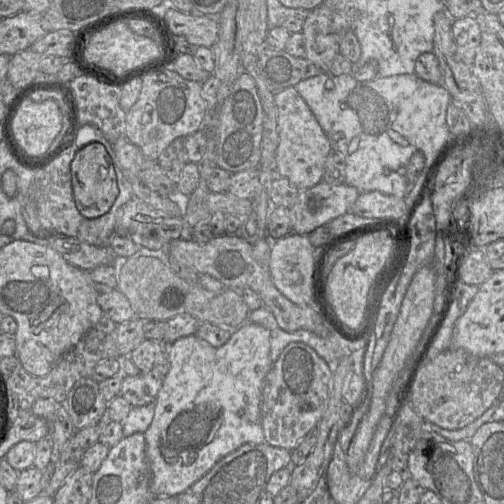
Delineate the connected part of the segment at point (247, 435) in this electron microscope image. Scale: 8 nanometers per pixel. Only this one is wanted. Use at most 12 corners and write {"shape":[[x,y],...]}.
{"shape":[[270,331],[165,345],[144,433],[153,496],[265,442]]}

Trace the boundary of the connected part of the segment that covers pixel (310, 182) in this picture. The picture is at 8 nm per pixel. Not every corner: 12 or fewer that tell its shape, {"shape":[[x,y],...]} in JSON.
{"shape":[[295,87],[274,94],[276,171],[322,181],[330,142]]}

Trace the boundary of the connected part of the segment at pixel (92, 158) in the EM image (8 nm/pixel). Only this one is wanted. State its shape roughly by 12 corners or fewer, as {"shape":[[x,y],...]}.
{"shape":[[99,142],[71,162],[76,207],[85,218],[106,214],[119,188]]}

